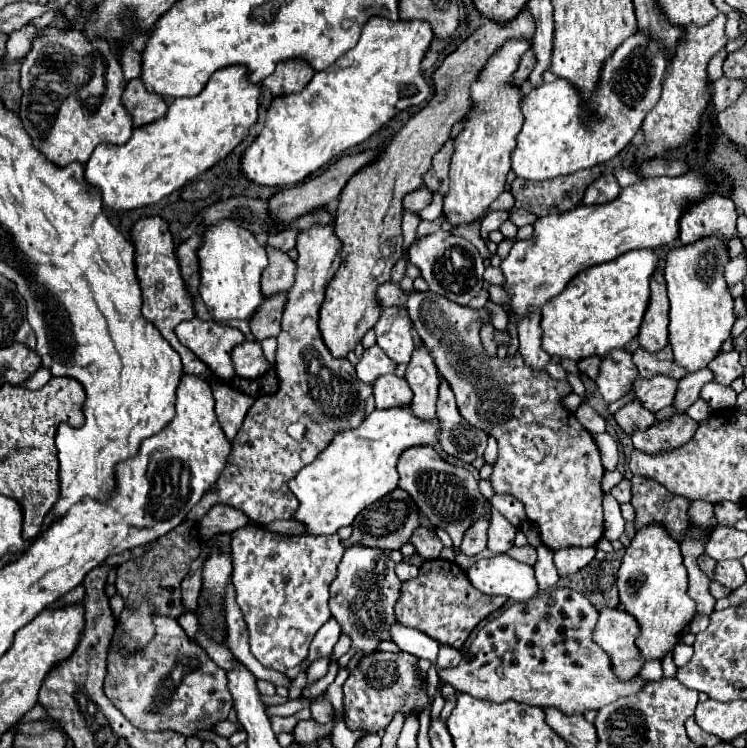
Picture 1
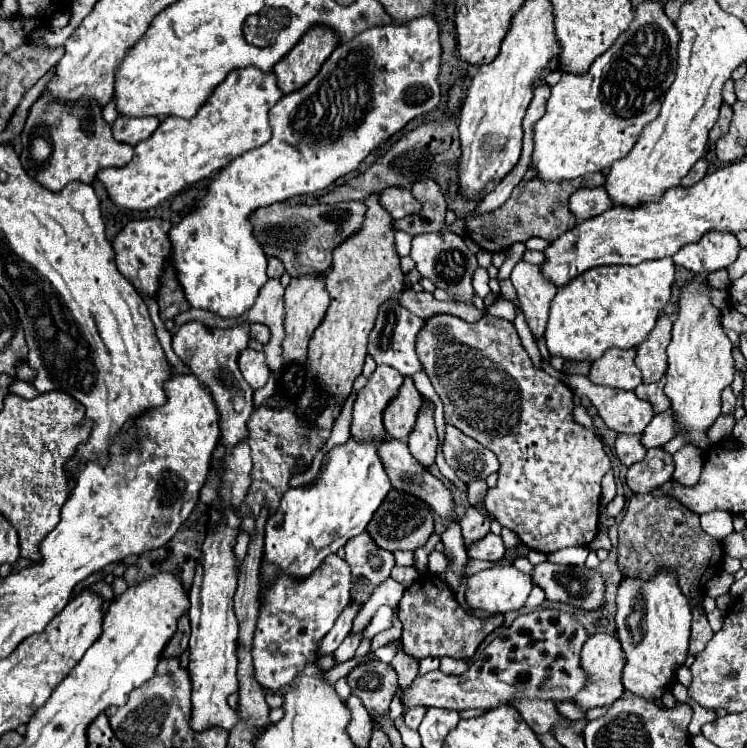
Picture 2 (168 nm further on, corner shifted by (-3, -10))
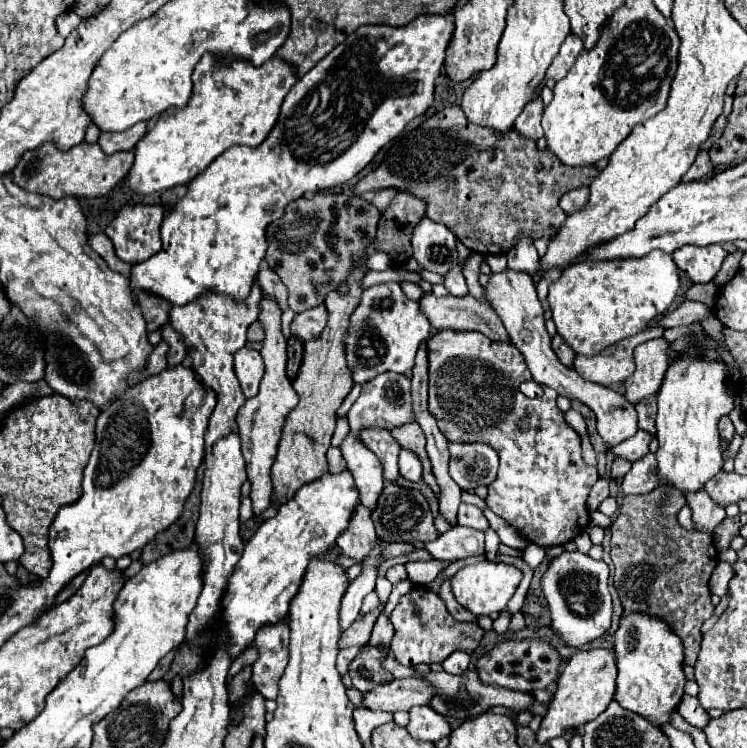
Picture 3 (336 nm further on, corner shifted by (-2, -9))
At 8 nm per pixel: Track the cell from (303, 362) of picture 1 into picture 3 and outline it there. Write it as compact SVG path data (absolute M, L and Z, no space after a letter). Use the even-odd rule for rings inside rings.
M320 304L314 310L306 310L302 314L296 314L290 324L290 332L292 332L292 336L298 336L302 342L308 342L308 340L314 340L320 336L327 320L326 307L324 304Z

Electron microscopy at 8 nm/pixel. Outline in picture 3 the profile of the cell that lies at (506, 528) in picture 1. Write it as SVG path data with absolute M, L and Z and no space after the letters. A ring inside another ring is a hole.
M454 526L448 532L440 534L434 542L426 544L426 550L436 558L444 562L454 562L470 556L482 556L484 554L484 532Z

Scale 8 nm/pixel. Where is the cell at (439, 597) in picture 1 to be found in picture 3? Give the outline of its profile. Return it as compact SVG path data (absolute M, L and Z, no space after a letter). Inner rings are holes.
M416 584L408 594L400 598L400 604L390 614L390 622L394 624L396 630L390 648L394 652L394 658L404 666L414 666L422 662L424 664L444 662L456 650L472 654L484 636L484 630L478 624L454 620L446 610L442 598L420 584Z

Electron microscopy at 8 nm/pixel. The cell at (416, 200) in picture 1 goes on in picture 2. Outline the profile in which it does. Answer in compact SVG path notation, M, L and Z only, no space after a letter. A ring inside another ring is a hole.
M393 187L387 189L379 195L379 203L383 209L389 211L389 215L393 219L401 219L403 215L411 215L411 211L415 211L415 207L419 207L415 203L415 199L411 199L409 189L401 189L401 187Z

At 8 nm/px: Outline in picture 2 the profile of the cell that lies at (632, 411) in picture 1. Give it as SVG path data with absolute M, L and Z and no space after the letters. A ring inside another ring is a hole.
M619 435L615 443L615 453L625 467L631 467L633 463L643 461L647 451L645 447L639 447L639 435Z

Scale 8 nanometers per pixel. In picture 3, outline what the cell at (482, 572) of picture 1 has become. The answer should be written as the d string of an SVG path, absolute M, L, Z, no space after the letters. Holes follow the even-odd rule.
M488 560L488 562L480 562L480 564L470 564L462 570L458 570L452 578L452 592L456 596L456 600L468 608L472 614L498 614L506 608L506 604L510 602L510 598L514 596L518 584L522 580L522 572L506 562L498 562L498 560Z

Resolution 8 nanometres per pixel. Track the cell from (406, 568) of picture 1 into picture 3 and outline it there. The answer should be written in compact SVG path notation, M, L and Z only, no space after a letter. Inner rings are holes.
M396 564L396 566L392 566L392 568L388 570L386 578L388 578L392 584L398 584L398 582L406 580L406 578L408 578L408 574L406 574L406 568L404 568L402 564Z

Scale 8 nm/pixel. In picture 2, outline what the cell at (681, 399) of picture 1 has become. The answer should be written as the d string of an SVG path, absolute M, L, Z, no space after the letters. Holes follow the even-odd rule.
M667 409L665 413L659 413L651 419L651 423L643 429L641 433L641 445L645 449L661 447L669 439L675 437L675 419L671 419L671 411Z

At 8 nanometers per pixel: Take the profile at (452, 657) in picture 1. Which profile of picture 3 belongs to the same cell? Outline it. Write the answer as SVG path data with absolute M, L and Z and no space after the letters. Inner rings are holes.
M454 652L442 662L442 668L450 674L462 674L468 670L468 664L470 664L470 656L466 652Z

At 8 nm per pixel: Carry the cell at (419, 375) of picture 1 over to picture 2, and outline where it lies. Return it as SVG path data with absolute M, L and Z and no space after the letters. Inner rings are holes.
M429 401L421 407L415 431L409 435L409 451L423 467L429 467L435 461L437 433L433 423L433 405Z

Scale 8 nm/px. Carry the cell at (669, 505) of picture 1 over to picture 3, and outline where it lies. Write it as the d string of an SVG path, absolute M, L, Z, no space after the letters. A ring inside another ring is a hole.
M656 488L648 494L640 494L640 496L626 496L622 500L622 508L618 512L618 518L612 524L612 562L614 562L614 588L622 600L622 606L626 612L646 612L646 614L654 614L664 618L672 630L682 638L684 642L684 662L694 666L696 658L698 658L698 650L700 650L700 642L702 642L702 624L712 616L714 606L710 602L710 590L708 590L708 580L712 576L714 566L718 564L718 550L714 546L714 540L710 534L702 534L702 542L700 538L696 538L698 542L694 542L694 534L698 532L690 532L686 528L680 526L678 522L678 512L680 508L686 504L684 494L678 494L678 490L670 490L670 498L666 498L666 502L662 502L662 514L658 514L658 498L662 498L662 492ZM676 608L684 610L684 618L676 620L672 616L672 612Z

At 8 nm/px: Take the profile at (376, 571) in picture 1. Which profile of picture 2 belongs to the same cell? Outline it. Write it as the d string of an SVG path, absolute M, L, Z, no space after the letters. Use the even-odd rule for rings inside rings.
M367 531L347 541L345 561L349 563L355 579L351 597L355 599L355 595L359 595L363 603L369 599L371 591L391 575L391 569L395 567L393 553L377 547Z

